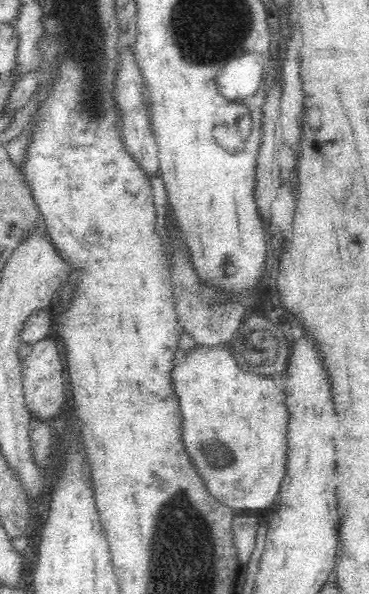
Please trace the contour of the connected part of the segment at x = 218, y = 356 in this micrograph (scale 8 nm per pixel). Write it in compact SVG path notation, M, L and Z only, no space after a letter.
M196 345L188 352L180 351L172 370L172 381L183 417L185 450L198 468L210 495L235 511L266 509L276 503L288 471L289 409L284 388L279 384L276 386L274 377L240 369L226 345L211 348Z

